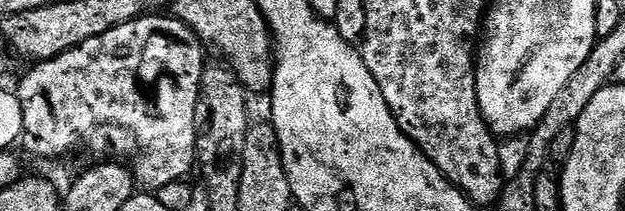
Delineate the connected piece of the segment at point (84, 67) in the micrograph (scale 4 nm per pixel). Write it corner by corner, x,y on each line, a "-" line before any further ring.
155,16
138,17
53,59
32,64
17,88
23,120
21,145
35,157
59,157
74,145
82,141
84,144
85,138
98,126
123,125
137,135
137,149
143,152
133,164
135,184
140,190
148,189
148,194
155,195
165,183
184,180
187,172
197,165
195,112
201,109
199,84
205,68
205,49
193,30
175,16

